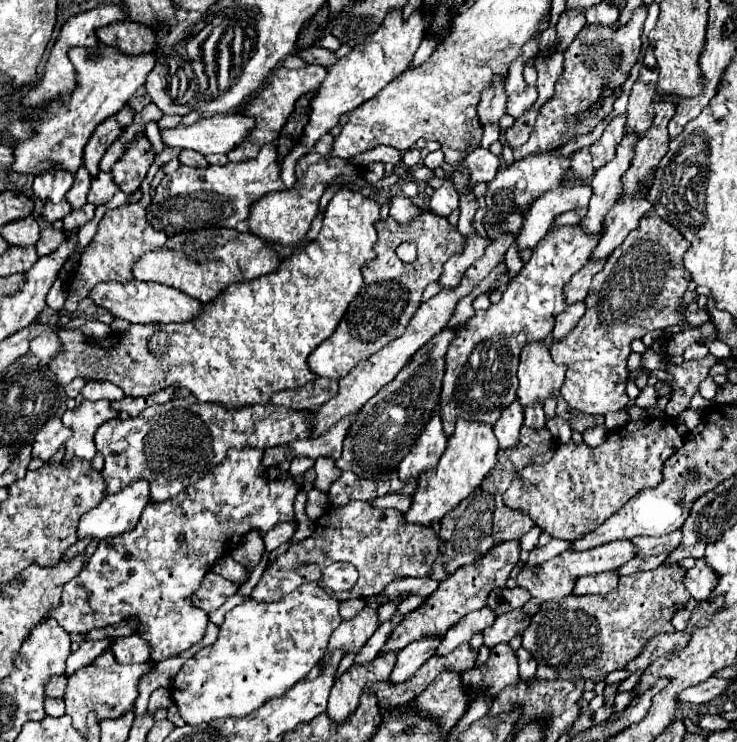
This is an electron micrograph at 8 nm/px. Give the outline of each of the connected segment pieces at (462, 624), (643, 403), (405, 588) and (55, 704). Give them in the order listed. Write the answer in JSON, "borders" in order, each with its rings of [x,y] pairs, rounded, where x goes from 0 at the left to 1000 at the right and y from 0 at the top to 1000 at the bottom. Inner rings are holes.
{"borders":[[[[654,817],[651,822],[643,822],[638,827],[632,827],[621,841],[616,841],[602,857],[600,857],[600,865],[594,871],[594,879],[597,884],[613,879],[616,873],[621,873],[624,868],[635,865],[649,849],[657,849],[662,844],[668,844],[673,827],[670,822],[665,822],[662,817]]],[[[877,520],[877,523],[871,523],[868,534],[863,536],[863,544],[866,544],[868,550],[877,550],[877,547],[887,544],[890,539],[893,539],[893,531],[890,531],[890,523],[885,523],[885,520]]],[[[575,776],[574,779],[545,779],[545,782],[537,782],[537,784],[526,787],[518,801],[526,803],[529,811],[535,811],[535,809],[543,806],[543,801],[583,803],[592,792],[594,792],[594,784],[586,782],[583,776]]],[[[62,941],[60,949],[62,949],[60,954],[62,954],[62,962],[65,962],[65,965],[84,965],[84,962],[87,962],[87,946],[84,946],[84,943]]]]}

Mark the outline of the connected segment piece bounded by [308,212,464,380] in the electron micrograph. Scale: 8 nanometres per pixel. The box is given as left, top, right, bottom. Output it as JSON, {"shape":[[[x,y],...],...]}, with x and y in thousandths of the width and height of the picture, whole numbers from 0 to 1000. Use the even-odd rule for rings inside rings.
{"shape":[[[573,286],[559,299],[551,302],[526,291],[524,296],[513,296],[507,305],[513,310],[513,323],[510,323],[513,345],[491,358],[491,372],[494,372],[491,391],[475,407],[456,447],[448,456],[442,456],[434,466],[429,466],[429,472],[418,480],[418,496],[429,507],[461,512],[488,485],[502,482],[516,469],[521,469],[543,450],[548,450],[556,429],[570,412],[575,388],[592,380],[600,369],[602,353],[613,342],[621,342],[630,334],[630,318],[616,305],[611,305],[605,294],[589,286]],[[545,326],[562,326],[567,332],[567,350],[562,356],[548,356],[537,345],[537,334]]]}

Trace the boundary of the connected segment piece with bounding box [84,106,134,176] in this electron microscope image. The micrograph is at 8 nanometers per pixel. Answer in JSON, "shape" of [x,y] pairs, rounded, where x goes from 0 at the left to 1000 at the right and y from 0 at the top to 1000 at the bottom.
{"shape":[[[168,143],[163,154],[155,154],[152,159],[144,159],[130,175],[125,178],[125,186],[119,189],[119,197],[114,197],[114,224],[119,226],[122,237],[130,237],[136,213],[141,210],[144,199],[166,181],[166,175],[179,164],[179,146]]]}

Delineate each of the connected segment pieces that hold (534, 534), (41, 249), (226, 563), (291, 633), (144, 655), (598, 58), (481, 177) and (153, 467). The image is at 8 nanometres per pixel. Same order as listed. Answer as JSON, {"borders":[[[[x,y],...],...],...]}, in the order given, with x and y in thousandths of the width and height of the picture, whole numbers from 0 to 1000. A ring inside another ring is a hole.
{"borders":[[[[725,709],[725,712],[706,728],[708,741],[725,741],[725,739],[730,739],[730,725],[733,725],[733,720],[735,720],[735,714],[733,714],[730,709]]],[[[65,305],[54,313],[54,326],[49,329],[49,337],[52,337],[52,345],[60,345],[60,342],[68,342],[71,337],[76,337],[81,332],[81,326],[87,323],[87,315],[84,310],[76,310],[73,305]]],[[[304,749],[304,752],[296,752],[293,763],[288,763],[288,771],[299,774],[301,779],[307,782],[315,782],[315,784],[334,784],[336,782],[336,774],[334,774],[334,765],[328,760],[323,760],[315,749]]],[[[418,784],[369,814],[334,806],[315,819],[288,871],[269,876],[236,914],[233,943],[252,976],[290,968],[328,968],[366,941],[388,935],[442,881],[445,860],[464,838],[456,806],[434,787]]],[[[179,854],[174,860],[157,860],[149,876],[163,895],[190,895],[204,889],[204,871],[187,854]]],[[[871,5],[868,11],[860,13],[855,30],[847,35],[841,35],[839,30],[830,32],[828,38],[792,35],[787,40],[787,46],[782,46],[776,59],[765,67],[765,97],[754,111],[752,129],[744,132],[733,143],[719,189],[711,197],[697,202],[697,216],[708,216],[716,208],[754,202],[765,189],[773,189],[782,181],[803,178],[830,151],[830,140],[836,137],[836,132],[841,132],[844,116],[852,108],[855,94],[871,70],[868,46],[874,38],[877,19],[879,19],[879,8]],[[820,116],[830,116],[830,121],[836,121],[836,132],[814,135]],[[803,143],[809,143],[809,156],[784,159],[787,154],[798,154],[798,148],[803,148]]],[[[646,199],[640,202],[630,216],[627,221],[638,229],[638,243],[640,248],[649,248],[649,245],[668,245],[676,226],[678,226],[678,213],[670,210],[665,202],[659,199]]],[[[255,534],[204,547],[185,563],[147,566],[130,582],[130,606],[144,620],[138,633],[147,655],[144,666],[157,666],[179,647],[195,644],[204,650],[206,677],[228,674],[296,628],[312,601],[323,601],[323,606],[334,601],[358,606],[418,590],[418,555],[372,544],[304,553],[290,542],[274,544]]]]}

